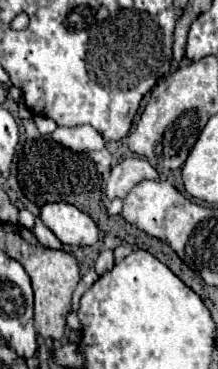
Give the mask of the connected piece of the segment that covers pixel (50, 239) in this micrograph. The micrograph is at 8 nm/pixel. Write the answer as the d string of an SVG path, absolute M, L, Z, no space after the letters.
M39 216L35 218L35 226L33 226L33 230L31 230L35 236L37 236L37 240L43 244L43 246L47 246L47 248L55 248L55 250L59 250L61 248L61 242L57 240L57 236L39 220Z

